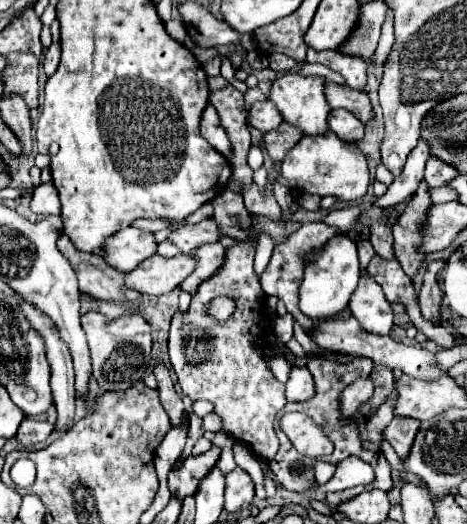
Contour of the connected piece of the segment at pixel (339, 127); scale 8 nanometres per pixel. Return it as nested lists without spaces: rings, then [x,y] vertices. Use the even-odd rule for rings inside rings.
[[[334,109],[328,119],[330,131],[334,131],[342,141],[360,141],[364,137],[364,123],[356,119],[346,109]]]

